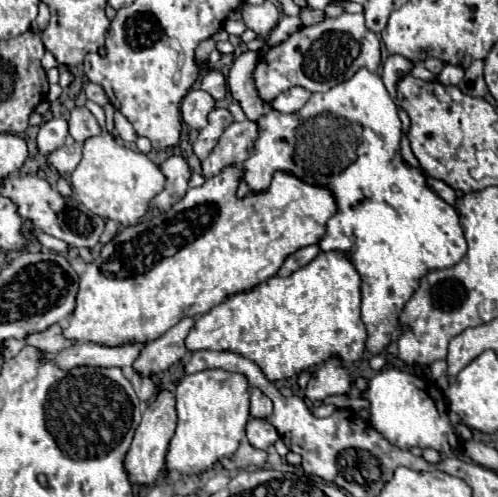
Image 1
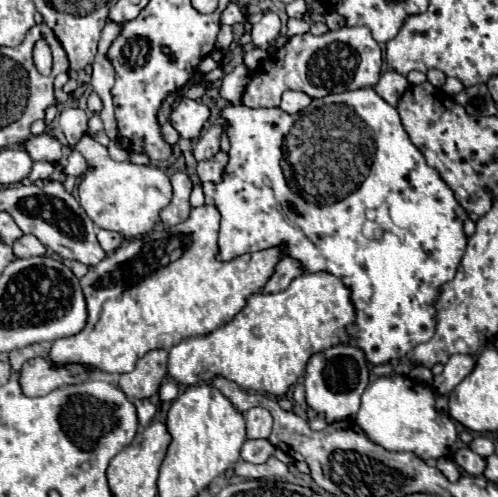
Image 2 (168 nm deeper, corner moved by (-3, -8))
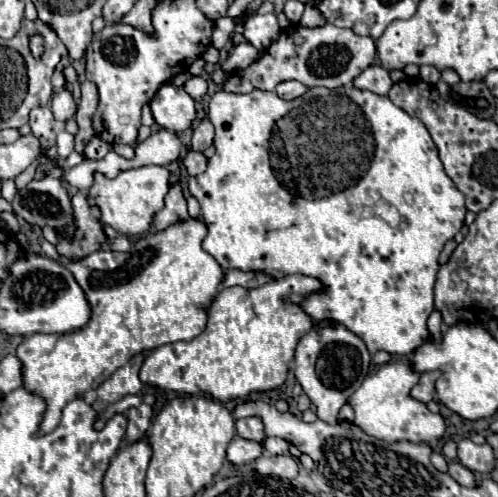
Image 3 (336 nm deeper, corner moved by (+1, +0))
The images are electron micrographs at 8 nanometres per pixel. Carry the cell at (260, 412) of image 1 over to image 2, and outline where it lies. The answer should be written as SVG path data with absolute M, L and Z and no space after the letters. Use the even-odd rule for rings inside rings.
M250 408L244 412L246 418L246 432L250 438L268 438L272 430L272 414L266 408Z

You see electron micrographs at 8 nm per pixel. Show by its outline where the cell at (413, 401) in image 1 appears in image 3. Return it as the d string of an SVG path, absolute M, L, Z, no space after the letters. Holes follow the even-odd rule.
M398 362L384 364L374 376L368 376L362 382L362 386L350 396L348 404L354 410L354 424L360 430L368 432L370 436L376 436L378 440L424 442L434 448L442 438L446 426L440 414L432 414L426 408L426 404L416 402L410 396L410 388L418 382L418 378L420 374L408 364L398 364Z

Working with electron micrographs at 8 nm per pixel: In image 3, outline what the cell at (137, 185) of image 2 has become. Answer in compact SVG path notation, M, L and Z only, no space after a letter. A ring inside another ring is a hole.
M142 166L120 172L116 178L104 178L96 174L90 188L90 202L102 210L100 222L112 226L124 236L142 236L148 232L154 214L164 206L164 196L168 194L168 170L164 166Z

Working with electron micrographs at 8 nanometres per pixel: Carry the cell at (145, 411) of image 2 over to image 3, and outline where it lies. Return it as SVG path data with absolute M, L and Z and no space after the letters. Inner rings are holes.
M142 402L138 408L130 408L126 414L128 420L128 430L126 430L126 444L134 444L138 440L142 440L148 432L150 426L150 418L152 418L152 408Z

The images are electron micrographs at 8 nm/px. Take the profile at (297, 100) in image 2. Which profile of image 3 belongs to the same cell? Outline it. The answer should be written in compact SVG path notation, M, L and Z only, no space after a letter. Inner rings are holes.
M288 80L288 82L280 82L276 86L276 94L282 98L282 100L294 100L298 96L302 96L308 88L296 80Z

